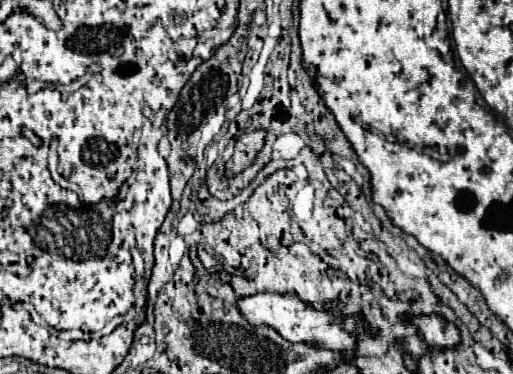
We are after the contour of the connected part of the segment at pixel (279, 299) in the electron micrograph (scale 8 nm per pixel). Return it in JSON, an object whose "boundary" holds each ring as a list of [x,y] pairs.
{"boundary":[[[260,293],[260,295],[252,295],[252,297],[242,297],[238,301],[238,307],[252,325],[270,325],[284,339],[288,339],[292,343],[310,341],[314,347],[324,347],[324,349],[334,349],[334,351],[352,351],[356,347],[356,339],[350,333],[342,331],[340,323],[336,323],[336,319],[332,317],[330,311],[314,311],[310,305],[302,303],[294,295]]]}

